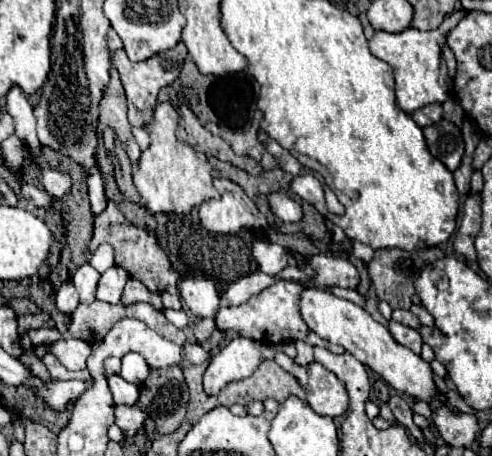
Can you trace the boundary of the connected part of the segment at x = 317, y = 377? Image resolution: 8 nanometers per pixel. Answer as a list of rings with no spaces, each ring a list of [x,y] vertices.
[[[321,363],[295,367],[293,375],[305,389],[307,401],[317,413],[341,417],[347,411],[349,395],[345,391],[345,385],[337,379],[335,373],[325,369]]]

